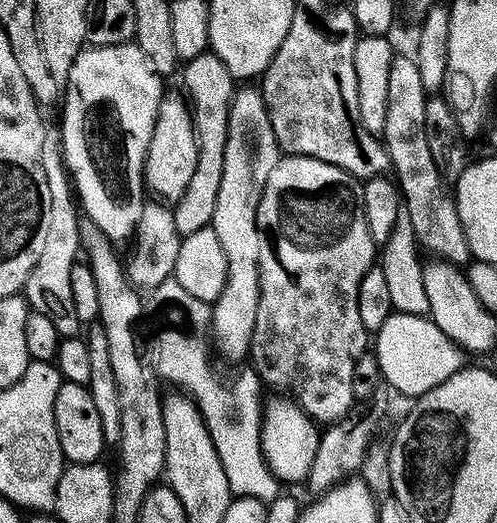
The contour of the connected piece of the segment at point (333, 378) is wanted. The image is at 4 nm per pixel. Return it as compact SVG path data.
M287 155L279 158L276 169L272 169L256 213L260 233L260 305L248 363L254 366L253 374L274 390L271 392L288 392L289 398L319 425L336 422L355 404L352 372L358 358L368 351L358 294L364 273L375 266L376 244L372 233L368 233L368 217L364 217L362 184L363 180L336 165L328 165L328 161Z

